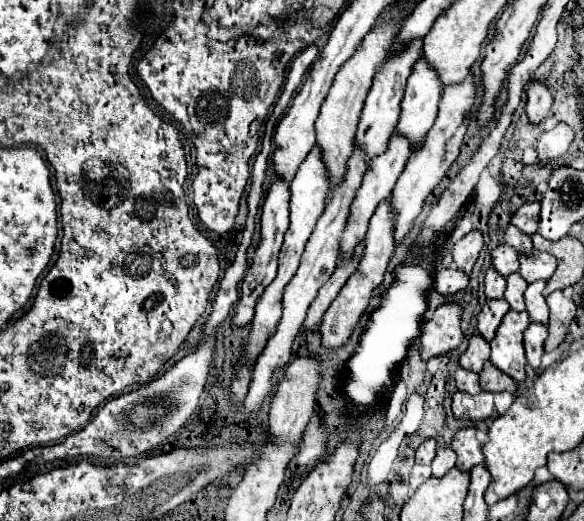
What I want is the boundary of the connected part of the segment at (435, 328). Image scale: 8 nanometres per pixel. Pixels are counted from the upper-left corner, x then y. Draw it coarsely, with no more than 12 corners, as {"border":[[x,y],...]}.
{"border":[[443,304],[421,326],[421,358],[453,352],[461,306]]}

